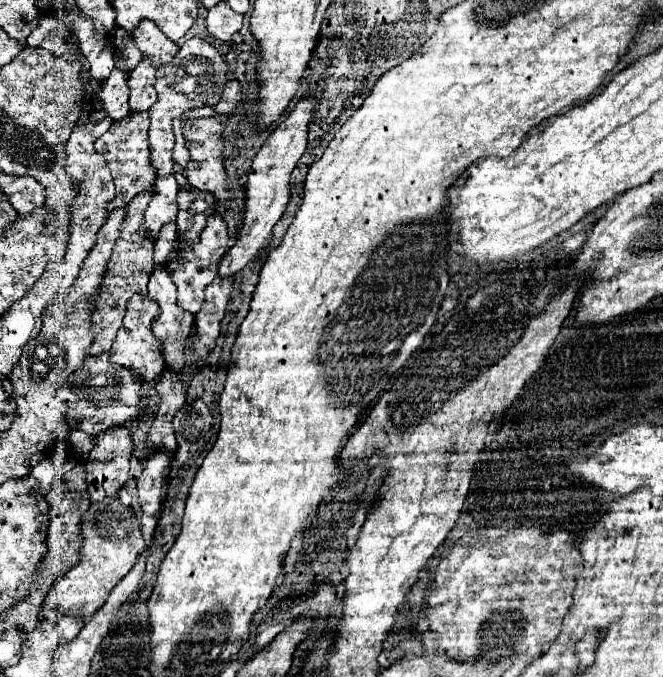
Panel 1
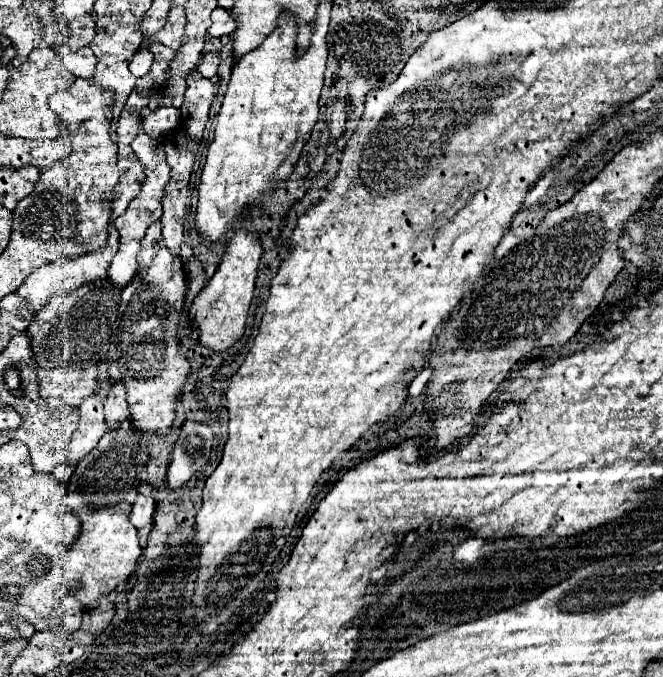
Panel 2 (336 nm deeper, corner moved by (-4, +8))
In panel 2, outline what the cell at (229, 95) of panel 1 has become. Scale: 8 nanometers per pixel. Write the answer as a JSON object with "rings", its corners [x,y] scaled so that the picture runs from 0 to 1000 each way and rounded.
{"rings":[[[311,78],[299,105],[314,114],[314,117],[323,117],[329,111],[329,96],[332,96],[332,81],[329,78]]]}

